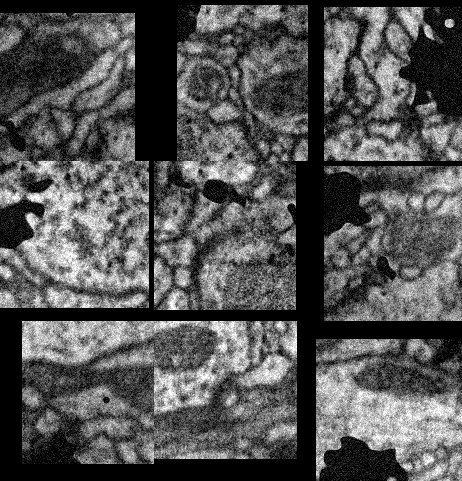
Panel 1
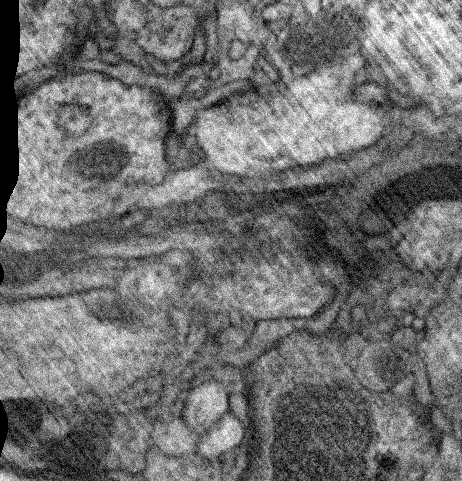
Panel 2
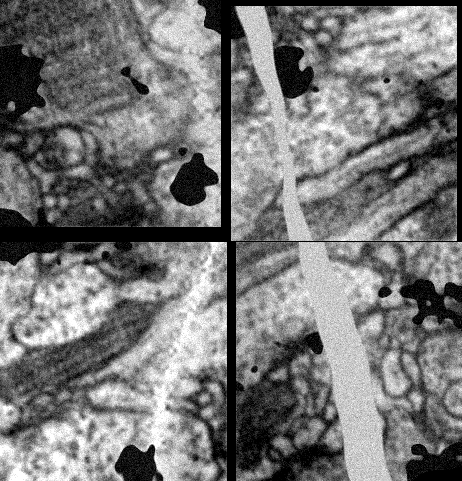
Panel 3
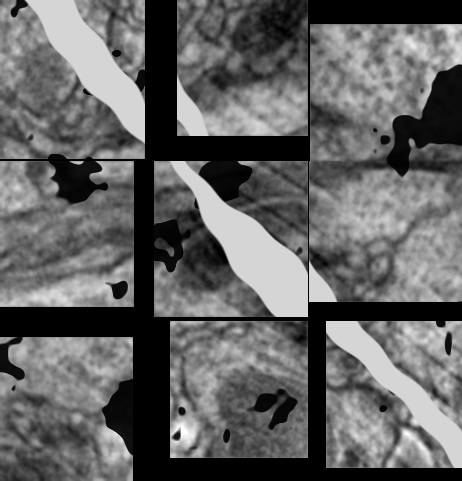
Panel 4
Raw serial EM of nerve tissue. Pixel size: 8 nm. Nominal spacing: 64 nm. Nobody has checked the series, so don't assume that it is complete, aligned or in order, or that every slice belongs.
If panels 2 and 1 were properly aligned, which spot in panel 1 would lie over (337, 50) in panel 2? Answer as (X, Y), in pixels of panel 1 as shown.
(444, 253)

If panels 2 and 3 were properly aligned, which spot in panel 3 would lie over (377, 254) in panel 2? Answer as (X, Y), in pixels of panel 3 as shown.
(124, 262)

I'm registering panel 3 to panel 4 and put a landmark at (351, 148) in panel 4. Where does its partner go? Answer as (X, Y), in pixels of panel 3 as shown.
(134, 386)

